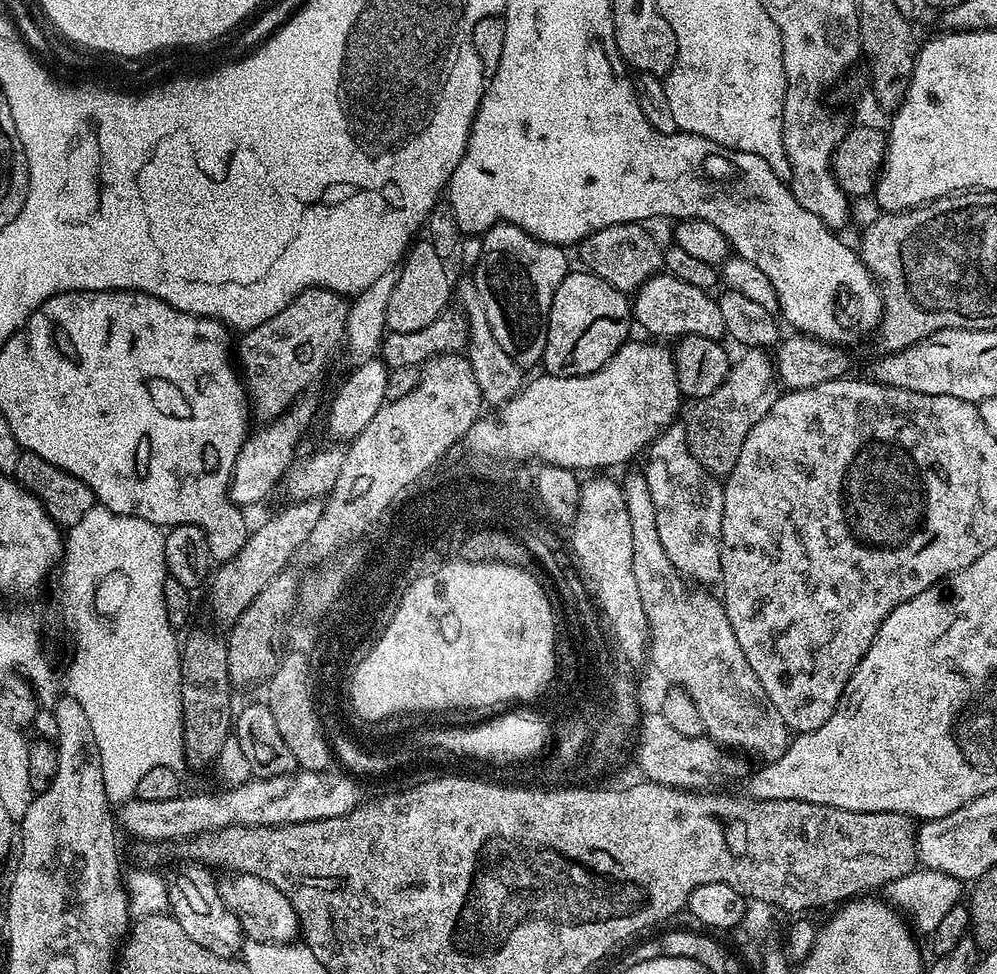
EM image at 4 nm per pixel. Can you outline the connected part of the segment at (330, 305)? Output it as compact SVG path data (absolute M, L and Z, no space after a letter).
M307 288L274 318L254 326L239 338L240 349L235 349L239 371L251 407L260 412L279 414L300 396L324 371L336 351L344 343L344 327L349 301L338 292L325 288Z

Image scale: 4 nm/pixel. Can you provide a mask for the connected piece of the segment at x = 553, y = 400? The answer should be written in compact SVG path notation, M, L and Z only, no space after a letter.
M635 338L629 339L597 372L591 372L588 376L550 376L547 374L540 374L537 380L530 381L529 379L526 387L523 387L519 394L513 396L511 400L506 401L504 404L499 405L497 412L500 413L497 414L496 420L492 416L485 415L483 418L476 421L476 425L466 437L467 443L472 450L485 449L488 452L507 450L508 452L516 452L516 456L521 460L527 460L531 456L536 456L545 464L556 464L558 467L573 470L580 470L580 468L608 470L604 468L612 468L615 464L624 464L627 460L634 459L640 451L641 455L665 428L672 427L674 421L679 417L676 415L679 414L680 403L682 403L680 379L676 376L676 357L673 349L671 347L663 348L663 346L660 345L663 343L660 342L648 343L652 344L643 344L642 341L635 340Z

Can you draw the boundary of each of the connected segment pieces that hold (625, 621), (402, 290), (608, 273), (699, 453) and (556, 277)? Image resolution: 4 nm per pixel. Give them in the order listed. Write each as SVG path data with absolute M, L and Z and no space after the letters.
M604 474L593 476L596 476L593 480L584 480L580 484L580 504L570 527L570 552L578 575L610 633L615 651L620 651L632 664L640 664L643 660L645 663L650 652L648 619L642 610L638 582L634 579L634 534L630 534L630 510L626 510L624 489L617 481L615 484L607 480Z
M427 238L420 239L409 247L406 259L399 265L394 294L390 294L390 306L386 306L388 332L410 334L430 326L430 322L445 315L447 308L444 307L447 306L448 299L453 299L454 283L452 284L451 278L448 277L449 265L444 258L438 256Z
M640 222L634 224L615 224L590 234L578 248L581 258L584 259L583 267L587 271L593 272L598 278L610 282L610 286L614 286L619 292L625 294L635 293L637 288L640 288L651 276L657 275L664 267L664 254L661 245L656 245L655 238L644 228L647 227Z
M750 348L743 353L745 356L733 363L732 369L728 371L726 382L714 390L706 398L695 401L688 412L686 427L688 430L688 445L692 456L708 472L717 478L726 478L734 470L734 462L738 462L738 454L742 454L742 446L746 443L746 434L766 418L770 406L774 406L778 395L777 372L774 367L774 360L767 351L759 348Z
M495 224L483 233L482 254L474 262L474 283L482 298L486 320L494 338L523 370L541 363L546 350L550 302L554 290L570 271L568 256L559 244L547 244L513 224Z

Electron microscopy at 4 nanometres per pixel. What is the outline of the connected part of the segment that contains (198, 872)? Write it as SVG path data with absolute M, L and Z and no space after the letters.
M180 862L177 868L166 872L168 885L168 912L186 930L189 938L194 938L198 946L210 950L210 954L235 957L241 951L246 939L242 926L234 914L222 902L220 886L209 869L195 862Z

